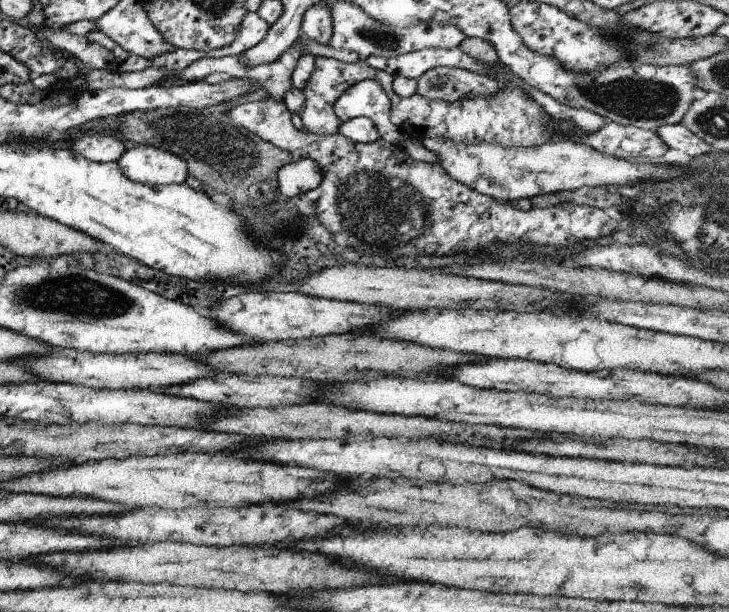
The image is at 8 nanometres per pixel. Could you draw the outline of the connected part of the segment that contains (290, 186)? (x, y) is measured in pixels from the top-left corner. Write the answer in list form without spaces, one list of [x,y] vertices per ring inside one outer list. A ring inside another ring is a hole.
[[[298,157],[278,170],[277,188],[284,197],[296,197],[317,188],[322,180],[321,167],[314,160]]]

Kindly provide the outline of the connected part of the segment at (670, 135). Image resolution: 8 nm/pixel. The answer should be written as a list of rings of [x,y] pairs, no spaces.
[[[682,123],[660,126],[655,134],[666,144],[666,147],[682,150],[690,157],[712,151],[712,148],[705,141],[697,138]]]

